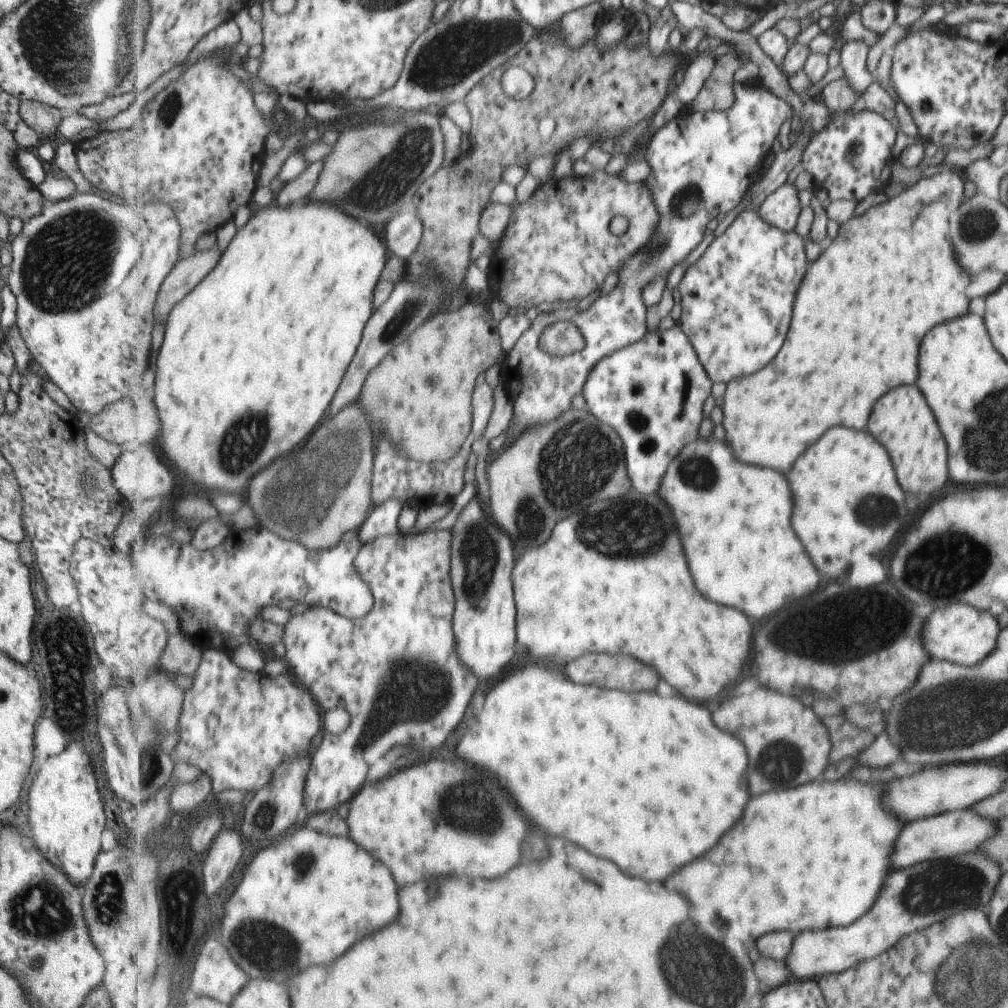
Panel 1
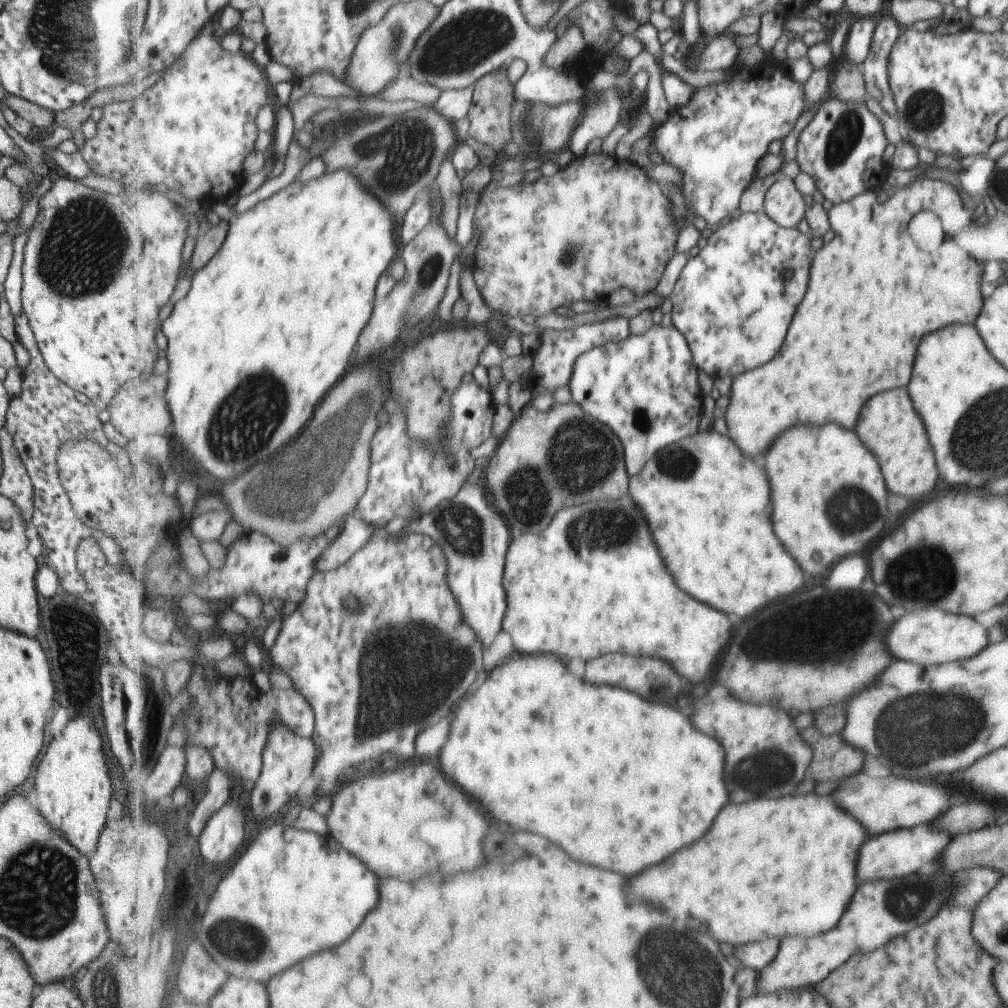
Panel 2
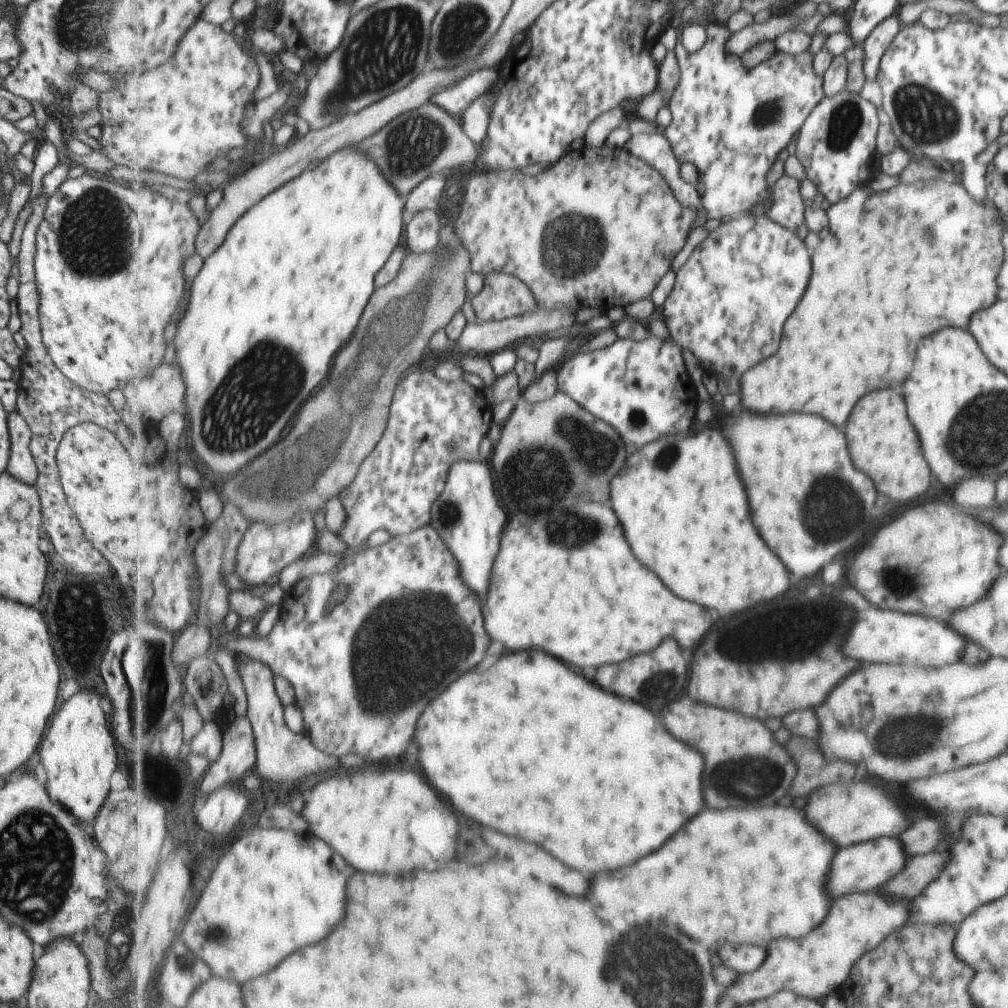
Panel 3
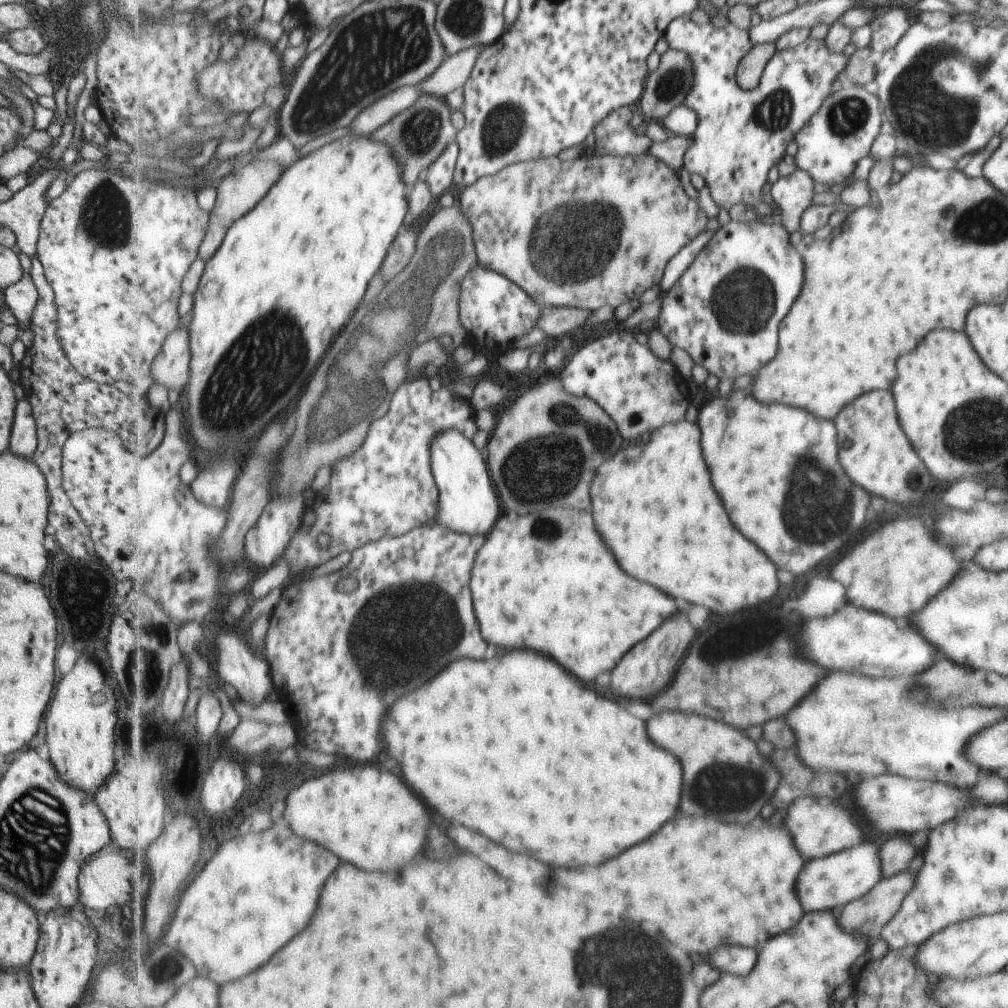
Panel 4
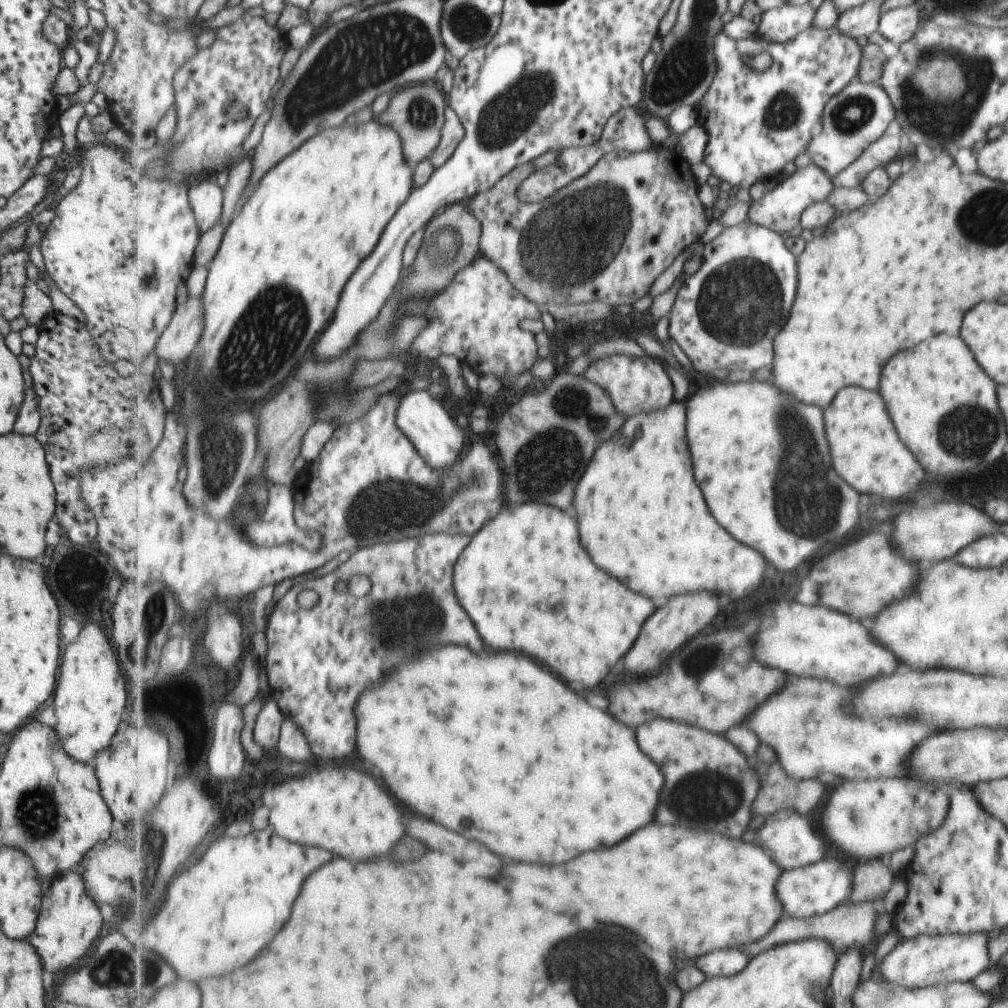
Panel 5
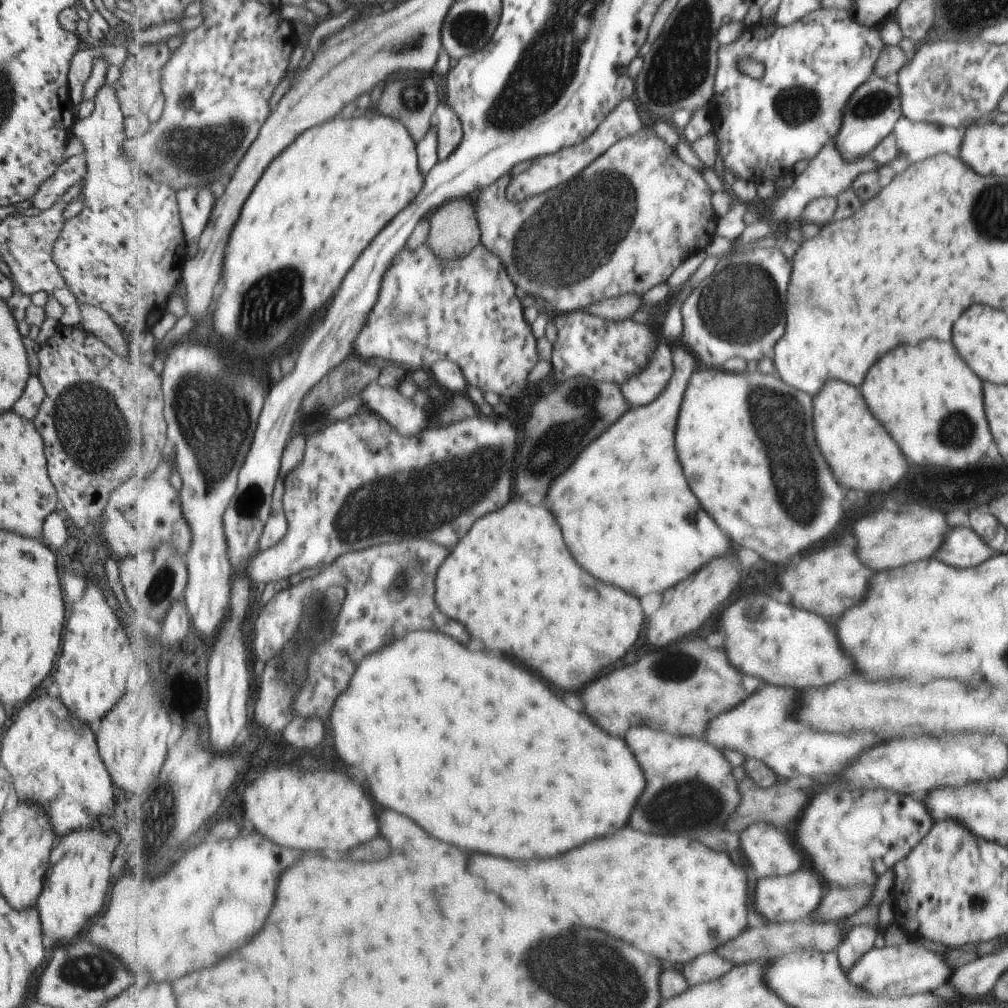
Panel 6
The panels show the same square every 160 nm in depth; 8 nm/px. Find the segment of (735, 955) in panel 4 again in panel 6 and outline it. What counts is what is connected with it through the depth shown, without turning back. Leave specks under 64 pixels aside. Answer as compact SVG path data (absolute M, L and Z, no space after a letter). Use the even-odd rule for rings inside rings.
M716 952L699 955L696 959L682 966L689 986L717 980L728 973L735 965L726 961Z

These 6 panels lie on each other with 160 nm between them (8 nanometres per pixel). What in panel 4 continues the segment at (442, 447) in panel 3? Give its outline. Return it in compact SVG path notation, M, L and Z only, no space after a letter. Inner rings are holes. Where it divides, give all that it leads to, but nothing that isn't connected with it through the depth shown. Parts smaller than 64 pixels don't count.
M415 374L406 380L392 396L389 410L385 416L370 424L370 434L355 452L347 458L336 462L331 468L327 487L318 492L313 500L314 520L310 529L300 529L289 543L287 551L282 556L290 566L292 575L299 572L309 572L317 569L327 560L339 556L341 552L353 553L369 542L379 540L381 536L398 537L417 526L437 522L440 511L440 488L432 473L432 440L445 431L459 429L470 439L477 432L475 411L464 398L457 396L451 388L442 387L431 390L428 378ZM328 534L330 544L326 550L317 546L317 536Z

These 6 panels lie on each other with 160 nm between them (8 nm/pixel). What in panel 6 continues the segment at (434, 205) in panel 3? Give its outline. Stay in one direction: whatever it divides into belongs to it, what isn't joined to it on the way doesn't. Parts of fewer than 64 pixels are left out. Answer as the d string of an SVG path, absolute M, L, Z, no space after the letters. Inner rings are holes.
M441 102L435 114L438 128L438 155L441 161L447 160L461 144L464 126L459 115L447 102Z

